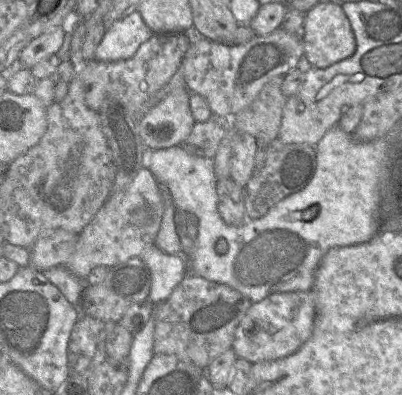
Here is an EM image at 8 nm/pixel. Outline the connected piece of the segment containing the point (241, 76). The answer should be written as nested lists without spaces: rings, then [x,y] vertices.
[[[281,27],[266,36],[255,36],[241,45],[212,42],[192,36],[181,67],[186,88],[202,96],[214,116],[233,118],[247,108],[263,87],[273,78],[282,76],[303,62],[304,46],[301,34],[289,33]]]

